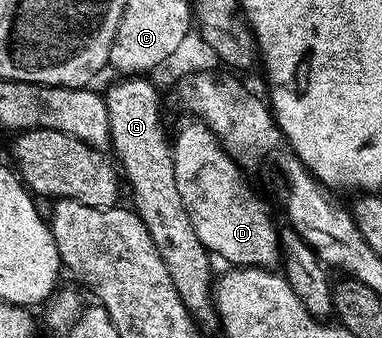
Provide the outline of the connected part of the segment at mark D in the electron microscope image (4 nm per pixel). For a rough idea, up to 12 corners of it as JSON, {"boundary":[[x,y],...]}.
{"boundary":[[203,122],[172,137],[183,210],[214,257],[269,268],[279,228]]}

